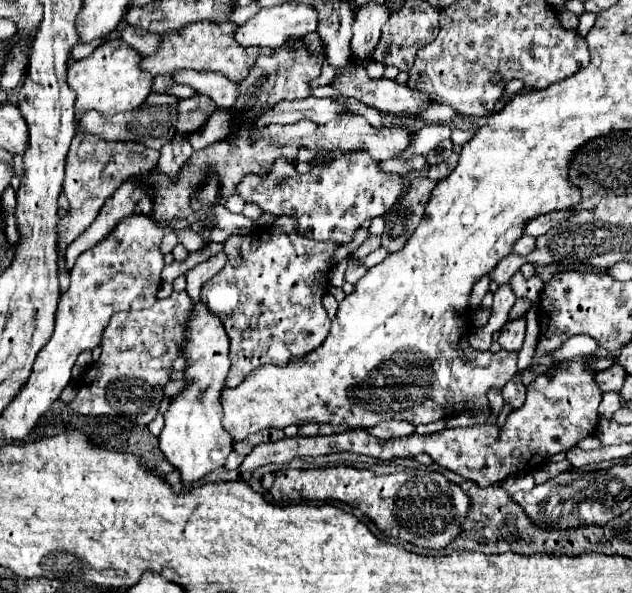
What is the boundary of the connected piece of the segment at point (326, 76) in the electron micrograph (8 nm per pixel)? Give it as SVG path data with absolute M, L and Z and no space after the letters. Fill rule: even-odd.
M323 59L323 69L321 69L321 75L319 75L317 79L309 81L309 85L311 85L311 87L329 85L329 83L331 83L335 77L337 77L337 69L333 69L333 67L327 63L327 59Z

